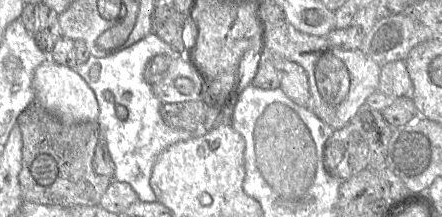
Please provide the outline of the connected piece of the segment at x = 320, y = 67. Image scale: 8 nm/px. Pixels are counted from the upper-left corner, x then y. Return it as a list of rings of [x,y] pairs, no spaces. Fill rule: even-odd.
[[[286,20],[279,25],[269,25],[266,50],[300,65],[306,71],[310,92],[307,108],[334,130],[349,124],[360,106],[378,90],[381,66],[361,49],[341,49],[326,37],[297,30]]]

